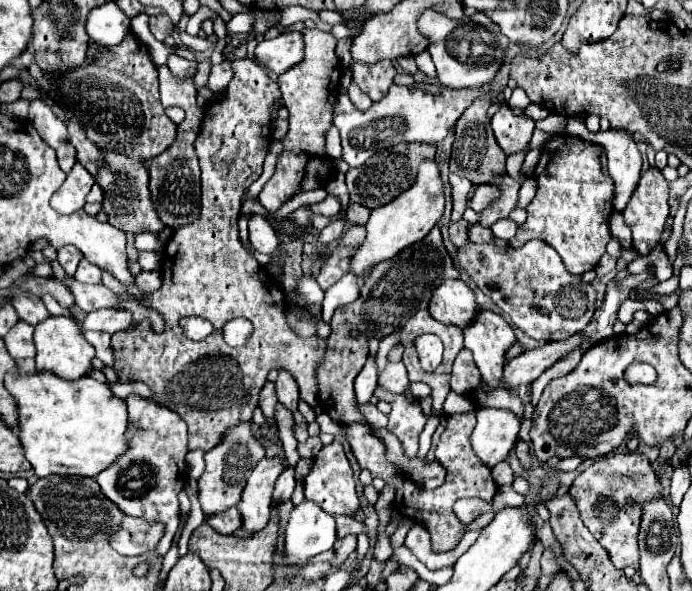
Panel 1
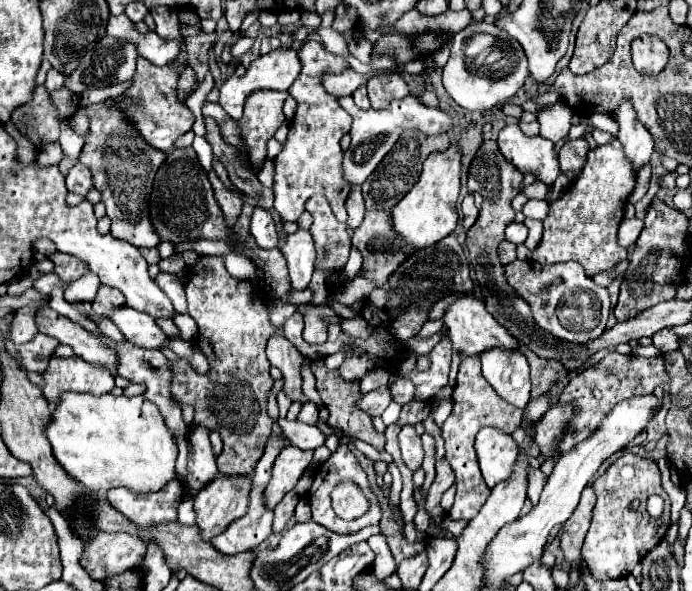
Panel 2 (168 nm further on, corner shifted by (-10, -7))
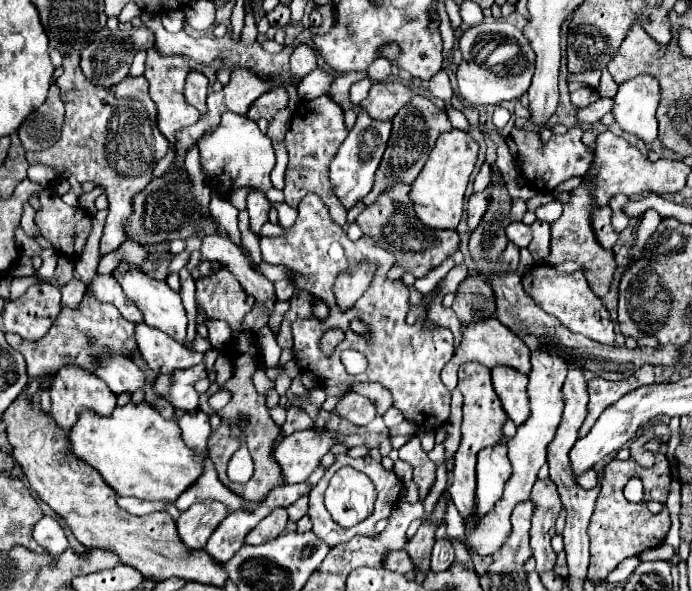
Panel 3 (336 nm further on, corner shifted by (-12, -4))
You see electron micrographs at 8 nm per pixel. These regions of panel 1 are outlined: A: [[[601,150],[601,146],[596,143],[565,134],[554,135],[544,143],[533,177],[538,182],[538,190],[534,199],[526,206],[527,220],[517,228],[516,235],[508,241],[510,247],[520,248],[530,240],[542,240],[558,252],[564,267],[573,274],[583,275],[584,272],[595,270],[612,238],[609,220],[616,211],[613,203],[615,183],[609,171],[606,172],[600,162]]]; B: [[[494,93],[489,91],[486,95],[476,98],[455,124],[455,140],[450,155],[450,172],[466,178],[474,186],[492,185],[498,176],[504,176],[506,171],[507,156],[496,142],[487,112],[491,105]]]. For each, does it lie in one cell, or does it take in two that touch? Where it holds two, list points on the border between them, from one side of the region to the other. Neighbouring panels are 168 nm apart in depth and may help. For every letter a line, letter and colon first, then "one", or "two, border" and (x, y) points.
A: one
B: one

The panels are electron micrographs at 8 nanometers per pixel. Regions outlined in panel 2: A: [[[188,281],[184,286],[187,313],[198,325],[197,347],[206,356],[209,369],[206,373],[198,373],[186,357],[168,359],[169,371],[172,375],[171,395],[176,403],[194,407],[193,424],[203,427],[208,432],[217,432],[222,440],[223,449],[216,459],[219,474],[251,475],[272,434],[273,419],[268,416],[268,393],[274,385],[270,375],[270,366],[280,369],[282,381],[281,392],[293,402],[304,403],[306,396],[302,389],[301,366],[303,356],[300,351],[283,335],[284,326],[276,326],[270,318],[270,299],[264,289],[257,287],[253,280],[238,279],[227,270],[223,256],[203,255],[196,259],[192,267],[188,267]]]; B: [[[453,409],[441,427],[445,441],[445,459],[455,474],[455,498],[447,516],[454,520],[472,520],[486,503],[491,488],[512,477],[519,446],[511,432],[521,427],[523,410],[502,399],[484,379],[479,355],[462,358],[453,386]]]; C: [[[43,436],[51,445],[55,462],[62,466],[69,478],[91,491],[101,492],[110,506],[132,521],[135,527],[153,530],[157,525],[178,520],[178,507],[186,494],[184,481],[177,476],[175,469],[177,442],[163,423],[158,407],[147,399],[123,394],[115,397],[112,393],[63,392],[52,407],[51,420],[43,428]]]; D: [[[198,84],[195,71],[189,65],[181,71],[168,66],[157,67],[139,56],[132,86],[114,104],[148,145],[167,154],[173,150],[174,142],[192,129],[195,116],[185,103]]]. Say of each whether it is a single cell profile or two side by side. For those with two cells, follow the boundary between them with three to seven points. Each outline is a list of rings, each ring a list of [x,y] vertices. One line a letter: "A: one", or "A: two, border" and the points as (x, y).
A: two, border (282, 332), (277, 331), (274, 333), (266, 343), (265, 355), (271, 364)
B: two, border (510, 432), (487, 425), (475, 435), (476, 462), (483, 481), (490, 488)
C: two, border (176, 475), (157, 490), (137, 492), (125, 486), (116, 486), (110, 488), (104, 494)
D: two, border (181, 71), (176, 81), (177, 96), (178, 100), (184, 105)

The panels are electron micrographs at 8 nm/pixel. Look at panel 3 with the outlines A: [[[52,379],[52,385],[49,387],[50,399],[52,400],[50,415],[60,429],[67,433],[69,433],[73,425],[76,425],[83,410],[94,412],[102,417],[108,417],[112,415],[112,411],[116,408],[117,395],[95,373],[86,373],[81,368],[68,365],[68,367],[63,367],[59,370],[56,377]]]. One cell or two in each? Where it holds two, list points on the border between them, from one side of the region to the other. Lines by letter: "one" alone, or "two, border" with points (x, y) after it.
A: one

